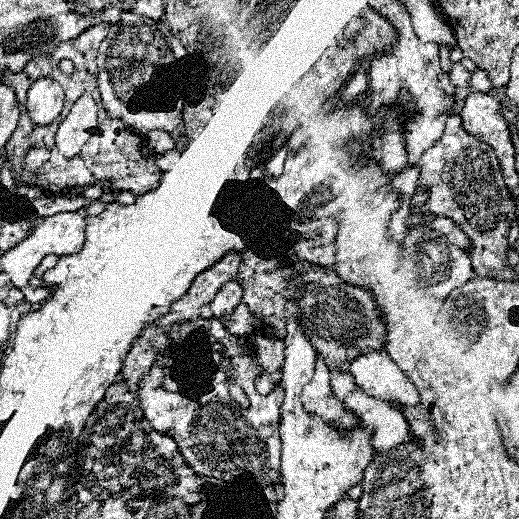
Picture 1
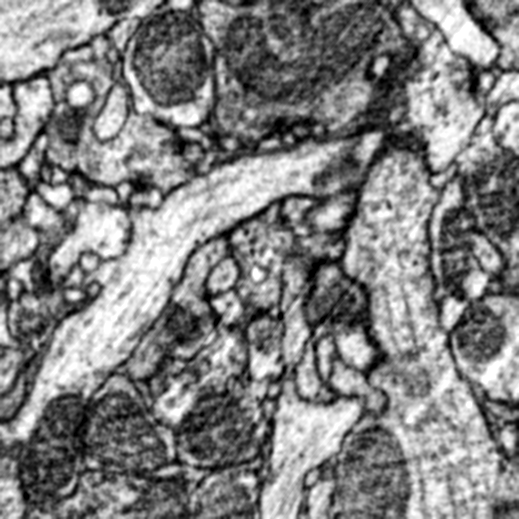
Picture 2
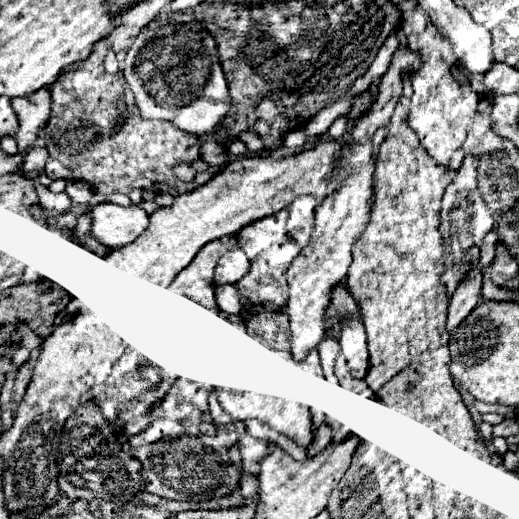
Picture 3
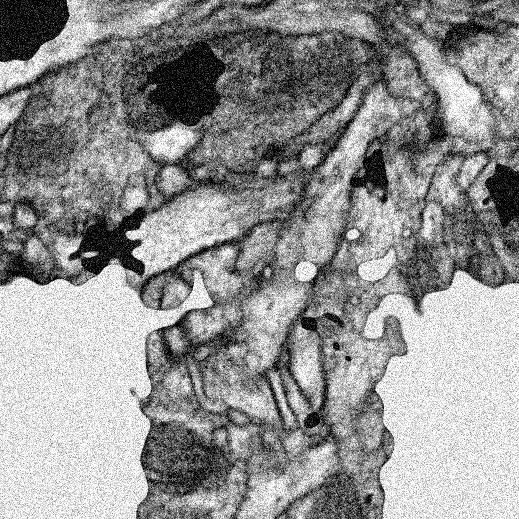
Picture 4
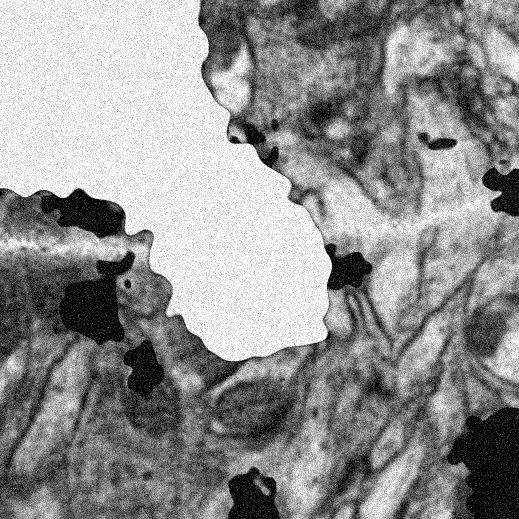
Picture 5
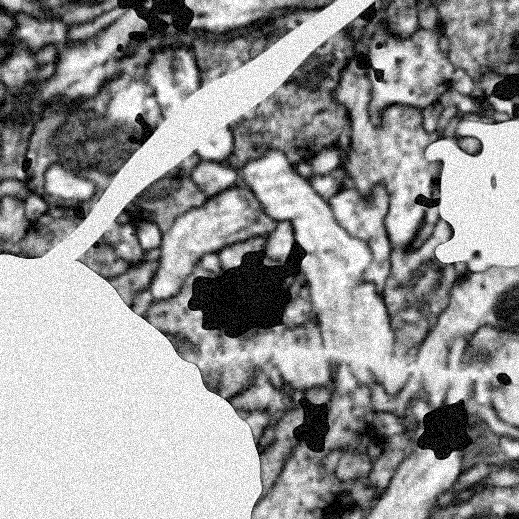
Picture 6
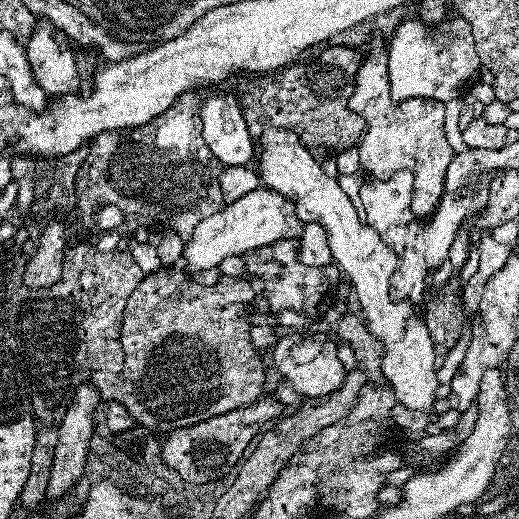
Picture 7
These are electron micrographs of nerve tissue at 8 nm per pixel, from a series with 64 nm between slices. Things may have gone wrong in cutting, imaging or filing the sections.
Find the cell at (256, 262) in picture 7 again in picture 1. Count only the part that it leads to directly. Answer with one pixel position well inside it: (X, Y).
(337, 316)

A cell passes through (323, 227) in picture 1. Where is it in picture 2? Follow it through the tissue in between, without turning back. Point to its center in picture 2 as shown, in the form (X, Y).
(294, 209)

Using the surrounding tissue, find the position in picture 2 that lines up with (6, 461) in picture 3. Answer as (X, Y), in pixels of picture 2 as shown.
(29, 440)

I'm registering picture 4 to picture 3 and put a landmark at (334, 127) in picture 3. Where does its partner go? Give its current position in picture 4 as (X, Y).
(303, 156)

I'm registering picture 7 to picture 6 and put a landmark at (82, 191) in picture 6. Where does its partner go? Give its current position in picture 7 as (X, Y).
(119, 222)

